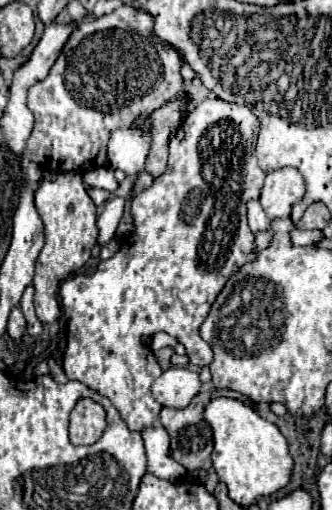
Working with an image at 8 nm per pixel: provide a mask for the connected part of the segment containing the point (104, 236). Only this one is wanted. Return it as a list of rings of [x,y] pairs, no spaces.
[[[112,198],[112,200],[106,202],[106,208],[98,218],[98,242],[100,242],[100,246],[104,246],[106,242],[112,240],[112,236],[116,232],[116,226],[122,218],[124,202],[126,202],[124,198]]]

